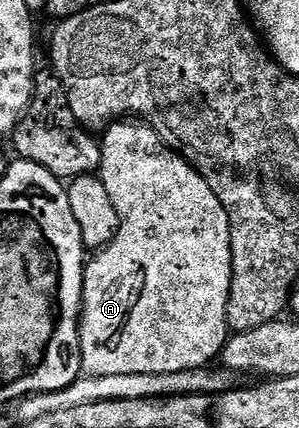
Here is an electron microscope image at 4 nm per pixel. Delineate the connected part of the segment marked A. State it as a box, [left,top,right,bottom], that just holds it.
[78,119,231,377]

